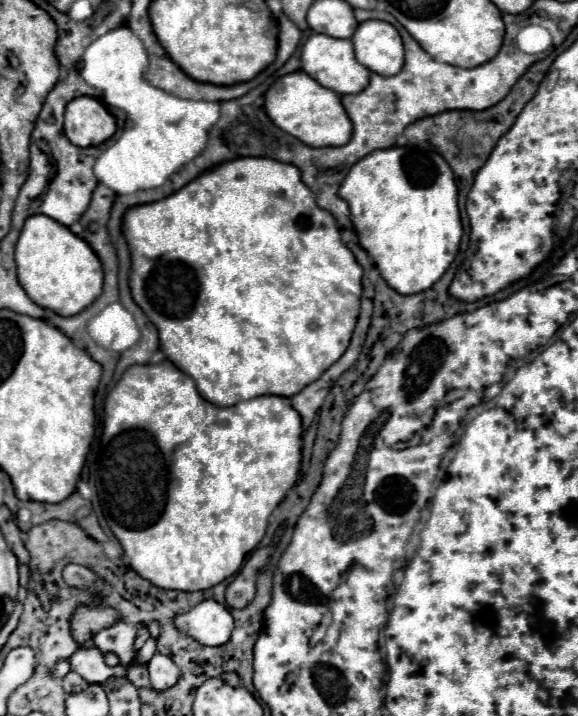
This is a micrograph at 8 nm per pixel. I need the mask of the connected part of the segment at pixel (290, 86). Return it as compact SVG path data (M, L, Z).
M298 70L278 78L266 92L266 114L284 132L296 136L308 146L344 146L352 136L352 122L344 112L340 94L320 86L306 72Z

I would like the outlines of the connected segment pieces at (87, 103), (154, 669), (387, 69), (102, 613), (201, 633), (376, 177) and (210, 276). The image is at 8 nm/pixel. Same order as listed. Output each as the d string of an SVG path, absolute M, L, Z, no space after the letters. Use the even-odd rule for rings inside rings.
M80 96L66 106L64 134L74 146L98 146L116 132L116 118L96 98Z
M156 654L148 662L148 672L150 672L150 682L154 690L166 690L176 684L175 677L180 675L178 668L172 658Z
M366 20L358 24L352 36L356 60L370 72L394 76L404 66L404 46L398 30L382 20Z
M98 604L96 606L80 606L72 618L74 640L80 646L86 646L92 642L92 636L98 630L112 626L118 620L120 620L120 614L114 608L102 608Z
M202 600L190 612L176 616L174 624L180 632L198 640L202 646L220 646L228 642L234 618L224 604L216 600Z
M394 146L370 152L368 156L364 156L364 160L358 160L350 168L338 196L348 202L350 218L360 246L372 256L376 268L380 270L380 276L398 294L418 294L432 288L432 284L442 278L446 268L456 258L462 238L458 190L448 162L438 152L420 150L414 146Z
M270 158L224 162L164 200L130 208L122 234L132 252L134 302L156 324L166 358L194 378L208 402L234 406L264 394L290 398L346 352L360 312L362 266L342 244L334 216L316 206L296 166ZM256 216L280 216L280 220L256 224Z

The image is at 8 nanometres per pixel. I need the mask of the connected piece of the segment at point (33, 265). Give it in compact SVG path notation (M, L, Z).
M36 214L24 222L22 234L16 242L18 282L24 292L42 308L54 310L60 316L76 316L88 304L92 304L104 282L100 258L88 248L88 242L70 232L64 224L50 216Z

